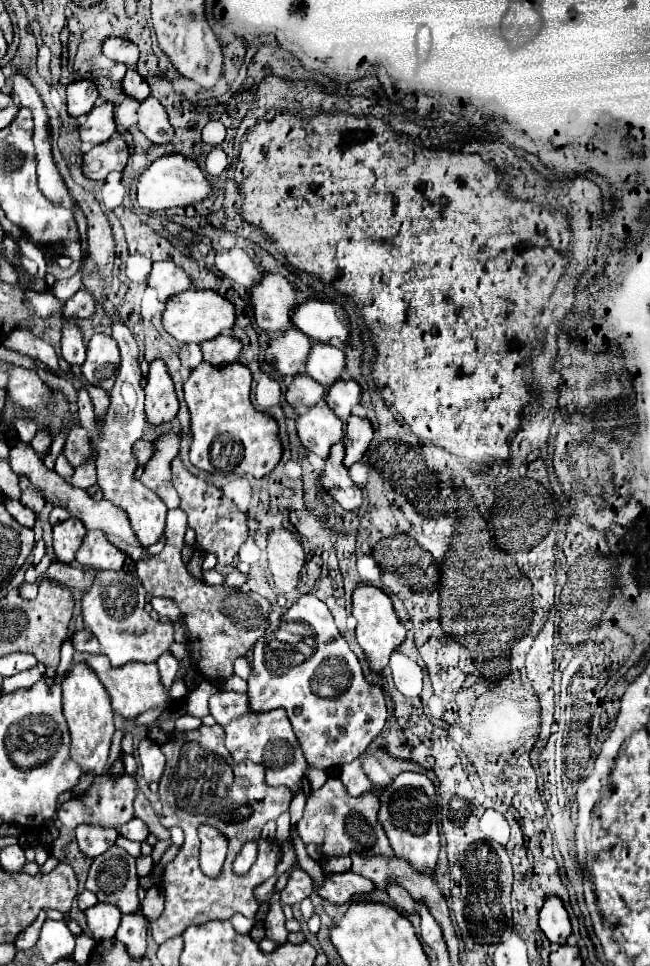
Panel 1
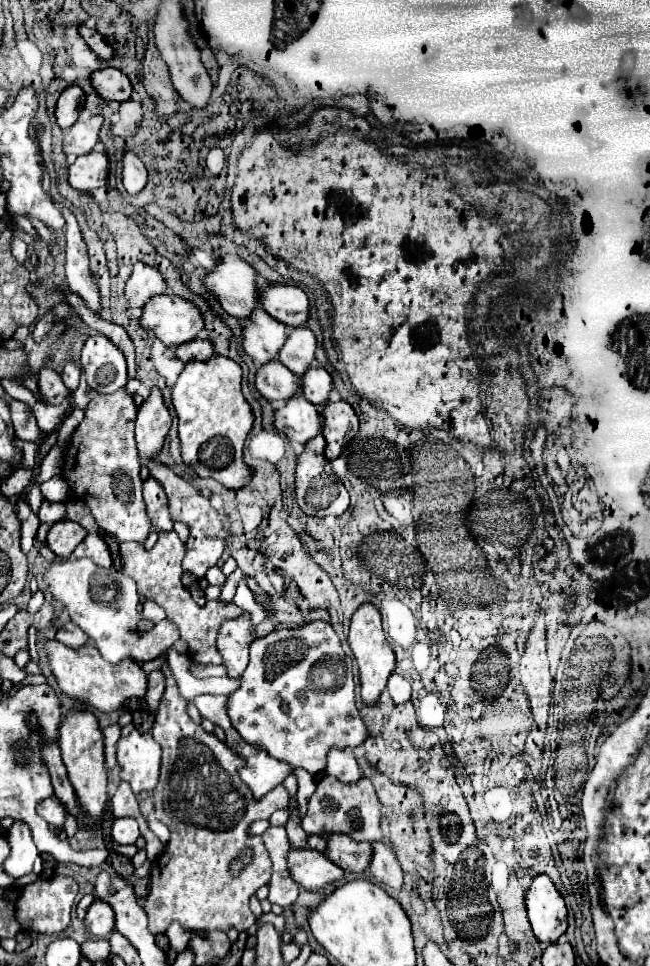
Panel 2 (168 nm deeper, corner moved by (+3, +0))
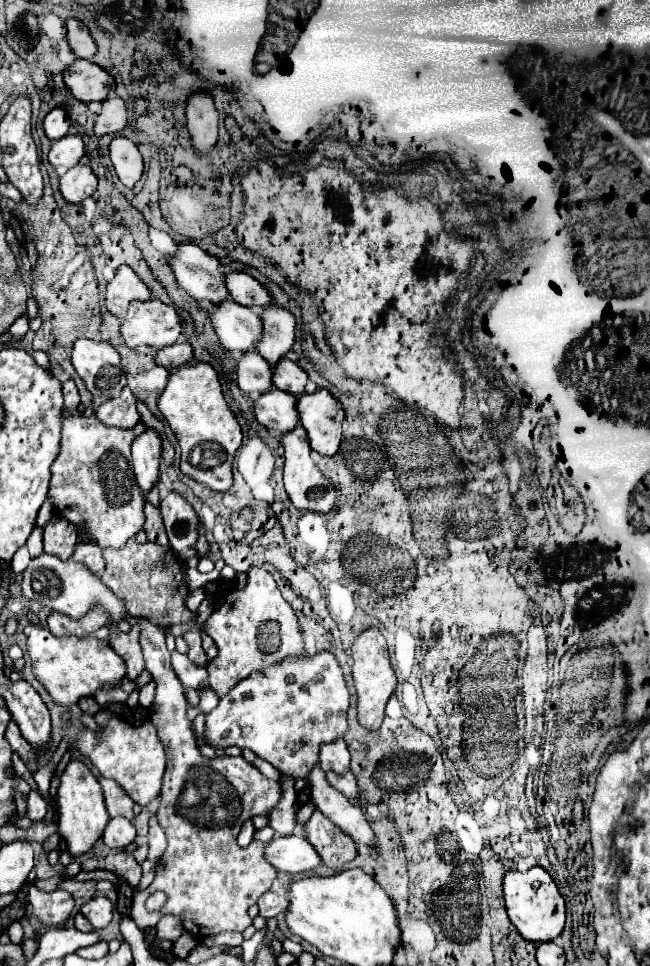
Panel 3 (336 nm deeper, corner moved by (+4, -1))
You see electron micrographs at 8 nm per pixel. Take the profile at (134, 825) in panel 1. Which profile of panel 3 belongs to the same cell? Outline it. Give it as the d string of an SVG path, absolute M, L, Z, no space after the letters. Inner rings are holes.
M116 816L108 822L102 840L106 842L106 846L110 848L126 848L128 844L132 844L136 838L136 828L130 820L126 820L124 816Z

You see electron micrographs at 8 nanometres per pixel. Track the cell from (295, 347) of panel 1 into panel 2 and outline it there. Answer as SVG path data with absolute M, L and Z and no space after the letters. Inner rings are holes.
M261 307L243 321L243 351L253 359L255 365L265 365L265 361L277 359L277 349L285 341L287 327L269 317Z

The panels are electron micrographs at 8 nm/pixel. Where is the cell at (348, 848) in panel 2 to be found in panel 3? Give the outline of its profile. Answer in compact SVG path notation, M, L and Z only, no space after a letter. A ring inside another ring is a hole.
M320 810L312 812L308 824L304 826L306 840L314 846L314 850L320 854L322 862L328 868L340 870L344 864L352 862L356 858L356 844L350 836L346 836L336 824L332 824Z

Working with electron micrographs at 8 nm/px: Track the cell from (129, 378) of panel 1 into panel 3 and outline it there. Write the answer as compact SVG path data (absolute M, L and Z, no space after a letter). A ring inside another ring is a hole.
M96 414L92 416L70 416L62 422L62 440L60 454L52 464L52 480L48 496L54 502L54 508L72 524L78 526L80 532L88 532L92 540L100 548L120 548L130 538L134 538L144 524L144 494L140 494L140 486L136 486L132 466L130 466L130 444L134 440L132 428L110 428L102 424Z

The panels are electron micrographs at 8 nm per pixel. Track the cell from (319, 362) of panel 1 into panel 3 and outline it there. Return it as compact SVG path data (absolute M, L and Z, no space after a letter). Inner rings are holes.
M266 306L262 310L264 338L258 342L258 352L274 366L284 358L296 342L296 318L280 306Z

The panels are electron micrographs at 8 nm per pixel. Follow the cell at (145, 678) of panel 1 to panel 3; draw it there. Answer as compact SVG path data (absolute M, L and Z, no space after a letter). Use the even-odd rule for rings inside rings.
M30 626L28 656L32 658L34 676L46 686L52 700L62 706L78 704L80 698L94 696L102 684L116 686L124 678L124 660L94 636L88 638L54 638L46 626Z

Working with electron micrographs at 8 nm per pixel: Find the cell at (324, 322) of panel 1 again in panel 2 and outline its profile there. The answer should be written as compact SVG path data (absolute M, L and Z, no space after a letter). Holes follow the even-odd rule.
M269 283L265 287L257 289L259 301L263 309L275 317L279 323L287 327L297 327L307 323L307 309L309 301L303 289L295 285L281 285L281 283Z

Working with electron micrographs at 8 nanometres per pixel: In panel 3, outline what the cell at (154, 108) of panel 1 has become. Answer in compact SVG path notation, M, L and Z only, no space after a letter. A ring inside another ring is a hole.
M110 96L102 102L102 112L96 118L96 126L94 126L94 134L96 136L104 136L104 134L118 134L126 128L128 124L128 108L126 102L118 96Z

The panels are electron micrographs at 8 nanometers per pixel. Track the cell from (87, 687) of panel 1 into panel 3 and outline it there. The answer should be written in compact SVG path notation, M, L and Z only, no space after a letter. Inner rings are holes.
M70 760L58 786L58 834L66 840L66 846L72 856L78 856L92 848L92 844L102 836L110 816L104 806L104 794L100 790L100 782L94 772L82 760Z

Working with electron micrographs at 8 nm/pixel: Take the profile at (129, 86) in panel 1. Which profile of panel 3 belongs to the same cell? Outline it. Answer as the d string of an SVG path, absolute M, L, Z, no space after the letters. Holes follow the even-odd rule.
M76 60L72 66L68 66L64 70L64 82L82 102L102 102L112 90L116 90L112 74L90 60Z

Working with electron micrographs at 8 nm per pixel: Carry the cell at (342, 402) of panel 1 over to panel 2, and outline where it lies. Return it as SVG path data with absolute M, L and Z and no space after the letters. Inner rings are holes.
M309 367L301 375L301 391L305 399L317 407L321 407L327 401L327 395L331 389L333 389L331 375L321 367Z

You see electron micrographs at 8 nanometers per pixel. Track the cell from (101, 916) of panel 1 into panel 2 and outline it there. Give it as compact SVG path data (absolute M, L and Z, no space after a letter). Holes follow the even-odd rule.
M95 899L89 907L89 911L87 911L85 927L95 937L101 937L101 939L107 937L115 927L115 913L109 907L109 903L105 903L101 899Z

